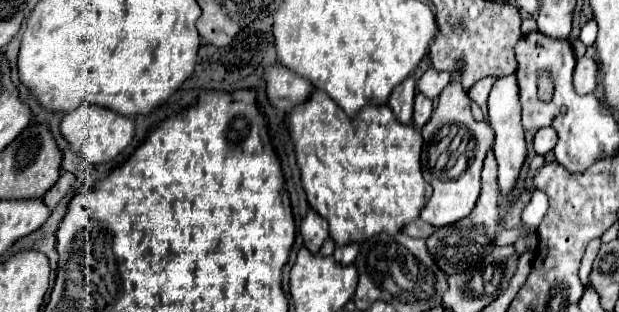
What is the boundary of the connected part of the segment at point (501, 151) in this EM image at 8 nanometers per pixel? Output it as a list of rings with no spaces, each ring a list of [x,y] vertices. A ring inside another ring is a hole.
[[[500,77],[490,93],[488,99],[488,117],[490,117],[490,125],[494,129],[496,135],[496,143],[494,143],[494,155],[498,161],[498,187],[500,187],[500,195],[506,199],[512,199],[512,191],[518,183],[518,175],[522,171],[522,165],[526,161],[526,141],[524,141],[524,129],[520,125],[520,101],[518,101],[518,83],[516,77]]]

